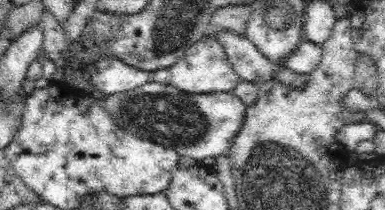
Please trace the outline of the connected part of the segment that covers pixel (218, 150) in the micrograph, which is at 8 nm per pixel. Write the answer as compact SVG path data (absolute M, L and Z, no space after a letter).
M148 82L125 92L102 94L101 97L106 114L112 116L118 127L140 139L174 148L181 156L197 161L229 153L247 109L232 91L191 94L158 82Z

